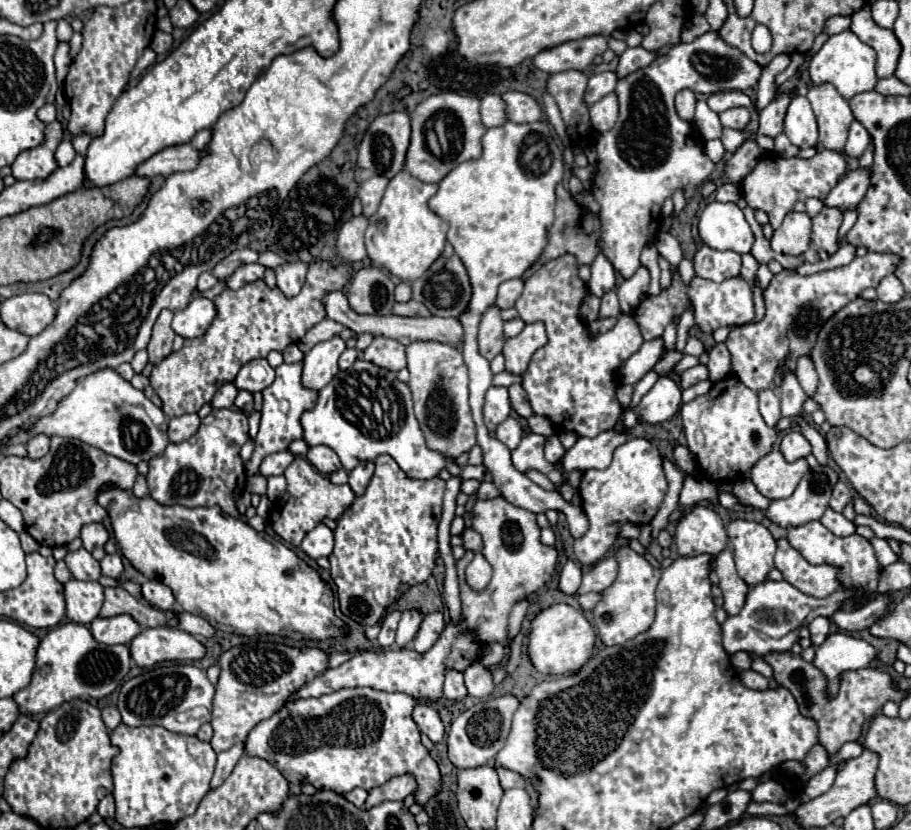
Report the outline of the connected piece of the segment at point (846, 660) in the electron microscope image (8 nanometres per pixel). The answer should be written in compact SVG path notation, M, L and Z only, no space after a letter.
M830 633L816 649L814 665L826 675L830 695L834 695L834 691L838 691L838 675L842 671L868 667L876 655L878 651L862 639L850 637L846 633Z

